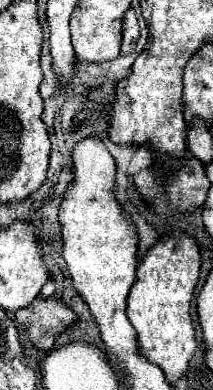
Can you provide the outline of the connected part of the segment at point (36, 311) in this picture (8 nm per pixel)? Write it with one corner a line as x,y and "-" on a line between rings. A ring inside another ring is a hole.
36,299
30,307
24,307
22,311
16,311
16,321
26,331
28,339
34,343
34,347
42,351
50,351
54,347
54,339
66,331
66,327
74,321
74,313
58,299

